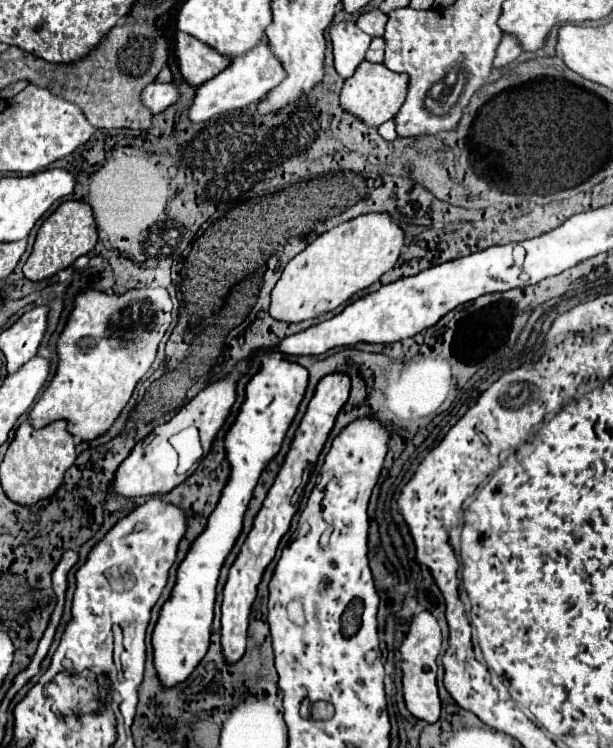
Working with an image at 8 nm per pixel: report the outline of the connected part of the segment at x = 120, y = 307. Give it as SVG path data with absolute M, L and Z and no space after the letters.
M144 287L144 289L132 289L126 293L112 293L112 295L94 289L84 289L82 293L78 293L74 297L74 307L68 315L64 331L56 343L56 351L58 351L56 375L42 393L40 401L30 411L32 425L40 429L56 419L66 419L70 427L68 431L74 437L80 437L82 441L92 441L94 437L102 435L116 421L116 417L128 403L136 383L146 375L146 371L154 363L158 343L172 321L170 311L172 311L172 301L168 297L168 291L162 287L156 289Z

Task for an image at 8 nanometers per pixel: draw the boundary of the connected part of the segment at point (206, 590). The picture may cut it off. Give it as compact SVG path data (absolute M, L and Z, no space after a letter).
M260 351L258 357L262 361L260 369L248 381L246 399L224 437L224 451L230 463L228 481L222 489L216 509L208 517L204 531L194 539L184 561L180 563L172 595L162 605L158 623L154 627L154 667L166 687L182 683L208 651L220 567L242 531L242 519L252 497L252 489L256 487L262 469L280 451L282 439L306 393L308 371L302 365L286 361L282 353Z

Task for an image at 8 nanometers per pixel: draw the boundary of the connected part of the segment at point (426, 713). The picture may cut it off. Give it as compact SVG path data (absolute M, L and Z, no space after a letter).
M420 611L414 615L412 623L410 623L410 631L400 647L402 653L402 685L404 685L404 701L408 711L418 717L424 719L428 723L436 723L440 717L440 697L438 697L438 685L436 685L436 657L440 655L442 649L442 629L438 625L438 619L430 613L430 611Z

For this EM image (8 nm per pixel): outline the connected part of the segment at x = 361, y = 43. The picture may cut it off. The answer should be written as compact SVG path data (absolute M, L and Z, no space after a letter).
M354 21L338 23L330 29L330 39L334 47L334 67L336 71L348 79L354 75L356 67L364 61L366 51L370 47L372 37L358 29Z

